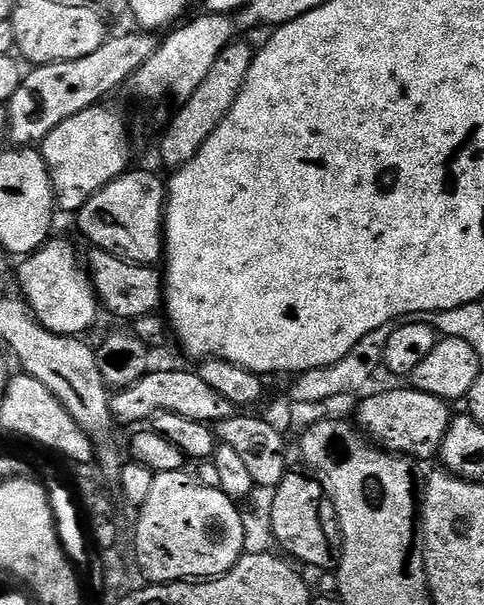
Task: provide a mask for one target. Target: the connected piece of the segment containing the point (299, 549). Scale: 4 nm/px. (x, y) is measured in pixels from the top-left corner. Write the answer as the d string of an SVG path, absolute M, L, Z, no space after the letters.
M289 471L283 476L283 482L275 488L271 517L274 544L280 545L284 549L282 552L300 566L312 565L315 569L334 570L341 552L335 504L328 497L322 480L303 473Z

